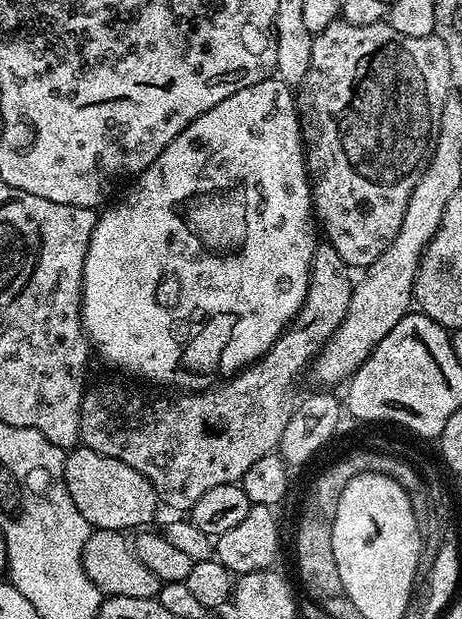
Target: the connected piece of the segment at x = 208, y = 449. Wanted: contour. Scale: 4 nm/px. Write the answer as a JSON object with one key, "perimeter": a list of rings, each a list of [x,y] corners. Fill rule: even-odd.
{"perimeter":[[[327,242],[317,243],[312,255],[312,269],[308,279],[306,298],[298,310],[298,314],[288,325],[288,330],[270,346],[267,354],[260,357],[255,364],[229,376],[223,382],[199,392],[187,394],[164,394],[153,404],[140,408],[137,412],[128,412],[124,416],[124,388],[114,381],[96,384],[87,389],[80,403],[80,434],[83,447],[98,450],[98,454],[106,454],[106,458],[118,458],[126,462],[126,466],[134,466],[138,474],[142,474],[156,488],[161,505],[166,509],[173,508],[176,514],[191,513],[194,502],[206,494],[206,490],[214,490],[219,484],[239,482],[266,454],[276,452],[280,447],[280,439],[290,422],[292,413],[296,411],[298,395],[296,383],[303,372],[309,371],[317,354],[324,348],[324,343],[331,338],[334,330],[346,318],[350,298],[354,287],[354,272]]]}

